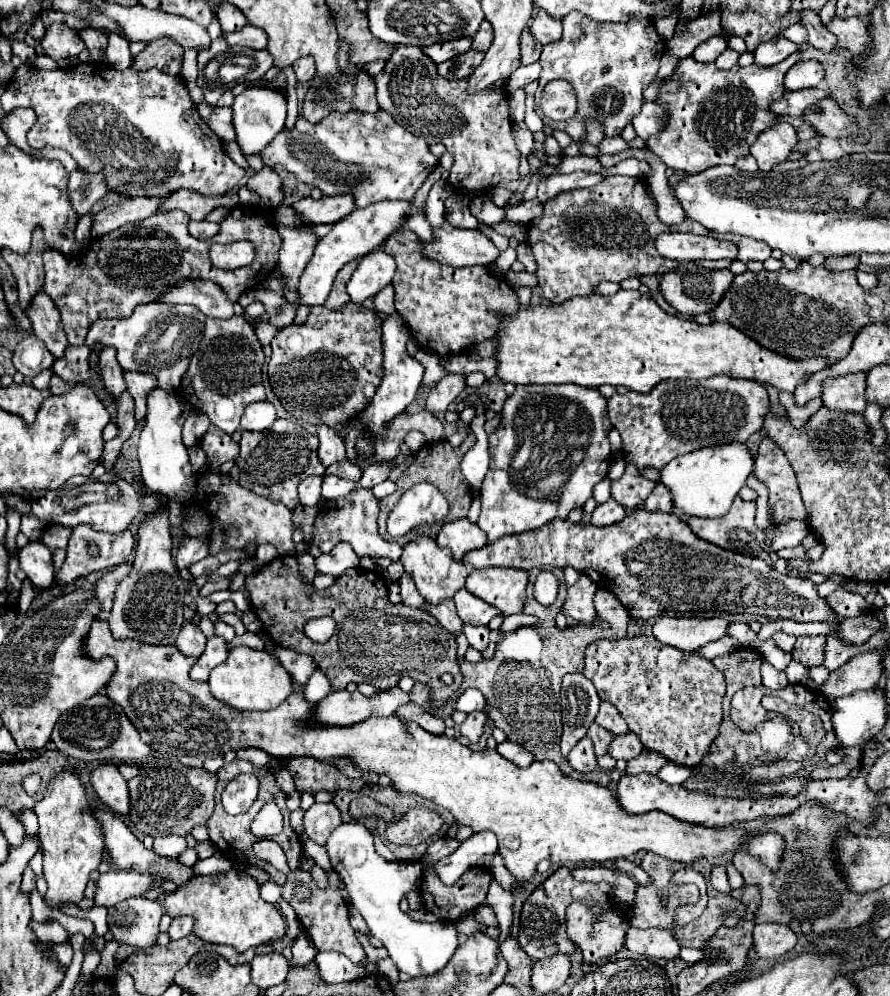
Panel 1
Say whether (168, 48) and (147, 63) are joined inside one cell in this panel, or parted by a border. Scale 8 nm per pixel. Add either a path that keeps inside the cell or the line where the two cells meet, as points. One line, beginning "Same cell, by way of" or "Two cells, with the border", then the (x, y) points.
Same cell, by way of (157, 54)

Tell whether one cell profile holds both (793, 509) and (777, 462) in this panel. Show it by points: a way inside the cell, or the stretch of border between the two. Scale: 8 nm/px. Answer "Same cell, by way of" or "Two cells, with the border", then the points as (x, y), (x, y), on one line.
Same cell, by way of (795, 497)

